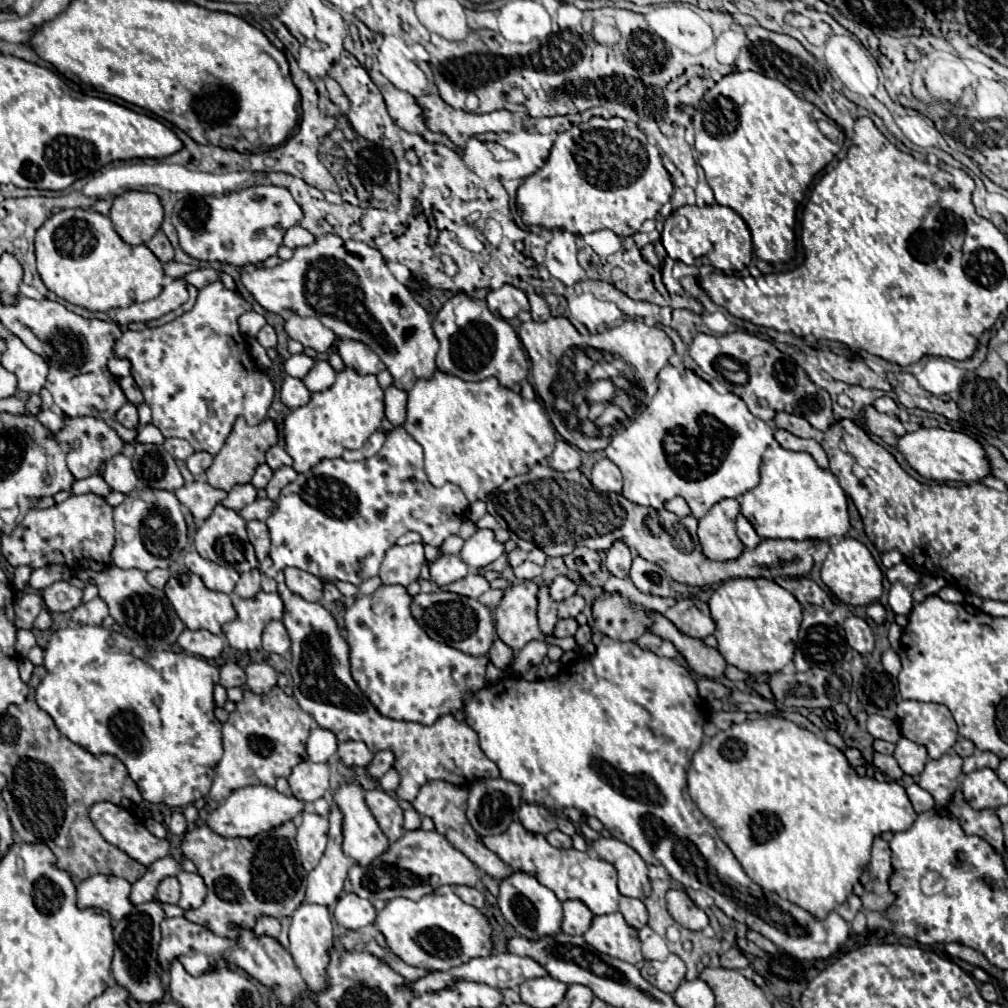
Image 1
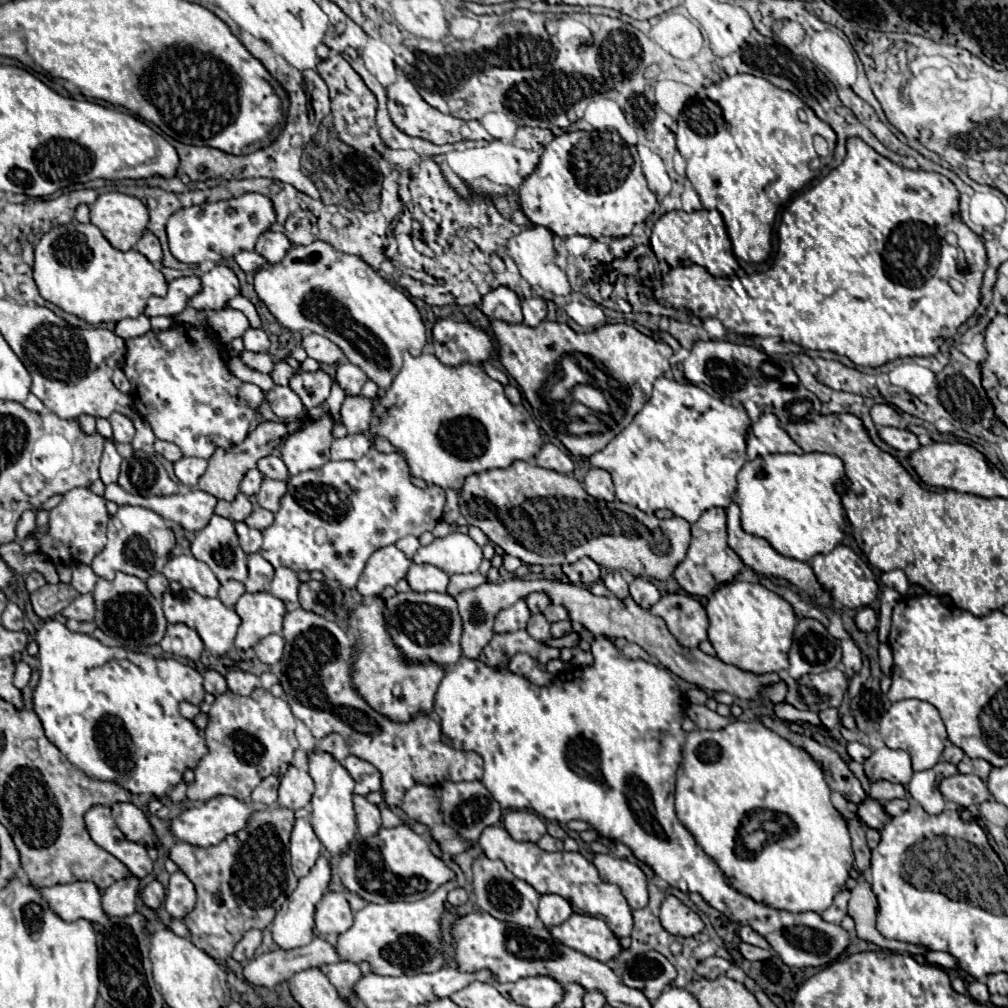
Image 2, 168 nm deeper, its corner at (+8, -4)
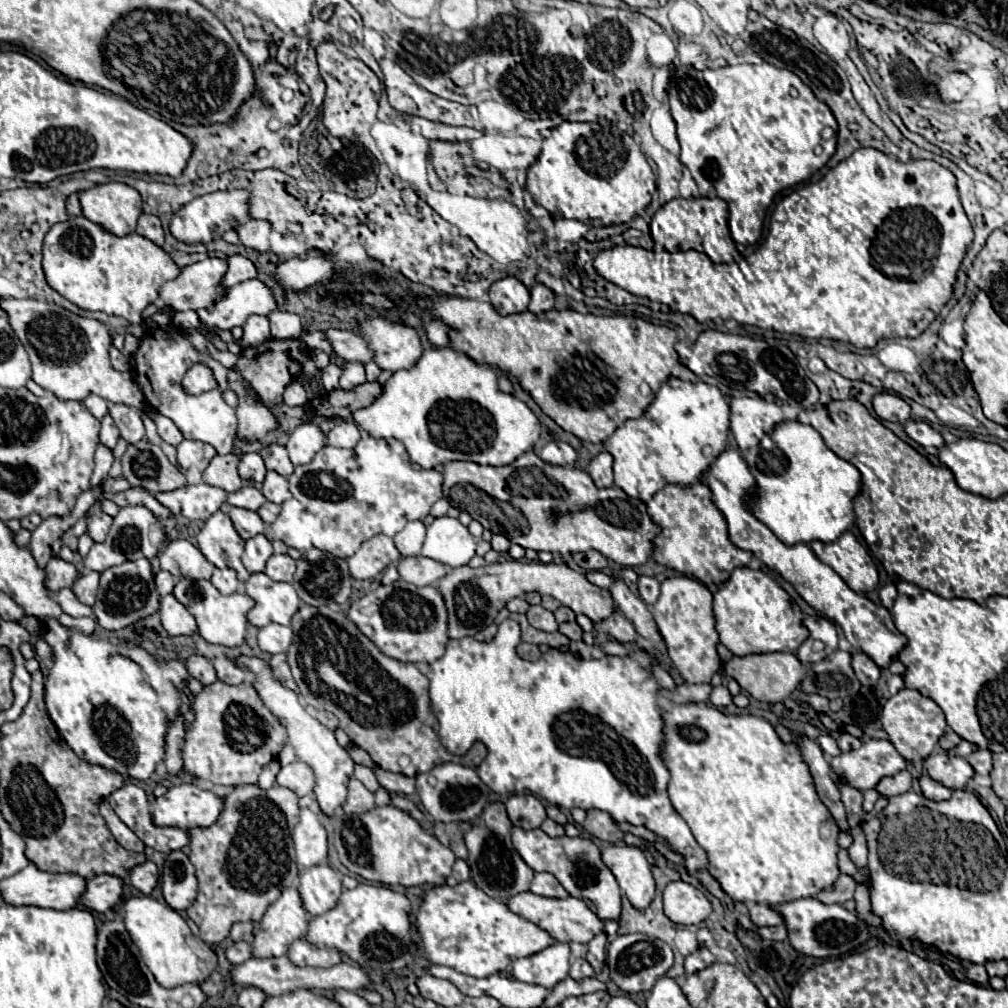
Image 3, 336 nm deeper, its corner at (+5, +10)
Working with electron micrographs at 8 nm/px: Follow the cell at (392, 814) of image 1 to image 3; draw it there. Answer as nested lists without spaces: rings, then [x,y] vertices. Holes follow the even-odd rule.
[[[351,778],[349,782],[349,794],[343,804],[343,810],[347,814],[365,814],[367,810],[375,808],[375,796],[369,792],[357,778]]]

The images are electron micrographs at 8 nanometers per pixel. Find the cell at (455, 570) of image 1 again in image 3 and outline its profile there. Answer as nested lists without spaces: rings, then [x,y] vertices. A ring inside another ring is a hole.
[[[425,556],[401,558],[397,564],[397,570],[405,582],[411,582],[415,586],[437,584],[447,574],[447,568],[441,562],[435,562]]]

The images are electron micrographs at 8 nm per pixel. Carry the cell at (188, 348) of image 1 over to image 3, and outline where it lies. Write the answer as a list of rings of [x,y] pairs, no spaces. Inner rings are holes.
[[[167,326],[167,328],[153,328],[149,330],[141,342],[137,352],[133,354],[133,366],[137,372],[136,381],[141,388],[144,397],[151,405],[151,408],[175,422],[175,426],[183,432],[185,438],[189,440],[201,440],[211,444],[219,454],[229,454],[233,450],[233,442],[237,438],[237,414],[235,408],[231,408],[223,394],[227,392],[227,368],[211,358],[205,352],[199,352],[193,348],[191,340],[183,334],[181,328],[177,326]],[[203,362],[207,364],[215,378],[217,378],[217,388],[199,396],[187,394],[181,386],[185,372],[195,364]]]

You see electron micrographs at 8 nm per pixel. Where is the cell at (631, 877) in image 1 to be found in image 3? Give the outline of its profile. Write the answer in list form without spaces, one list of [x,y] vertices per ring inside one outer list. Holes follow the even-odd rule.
[[[625,843],[609,844],[601,852],[603,864],[615,874],[623,894],[635,908],[645,908],[655,896],[651,866],[641,848]]]

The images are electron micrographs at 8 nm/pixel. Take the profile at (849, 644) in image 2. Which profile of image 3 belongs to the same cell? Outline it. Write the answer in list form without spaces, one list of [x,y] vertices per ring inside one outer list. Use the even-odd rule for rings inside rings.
[[[853,650],[851,664],[853,664],[853,670],[855,670],[857,678],[861,680],[861,684],[873,686],[879,680],[879,666],[875,666],[875,662],[871,662],[871,658],[867,658],[867,654]]]

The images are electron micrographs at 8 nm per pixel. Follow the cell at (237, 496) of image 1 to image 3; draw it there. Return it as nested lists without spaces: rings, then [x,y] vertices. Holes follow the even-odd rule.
[[[251,484],[241,486],[237,492],[227,494],[227,504],[237,506],[237,508],[247,508],[247,510],[257,510],[261,504],[265,504],[267,498]]]

